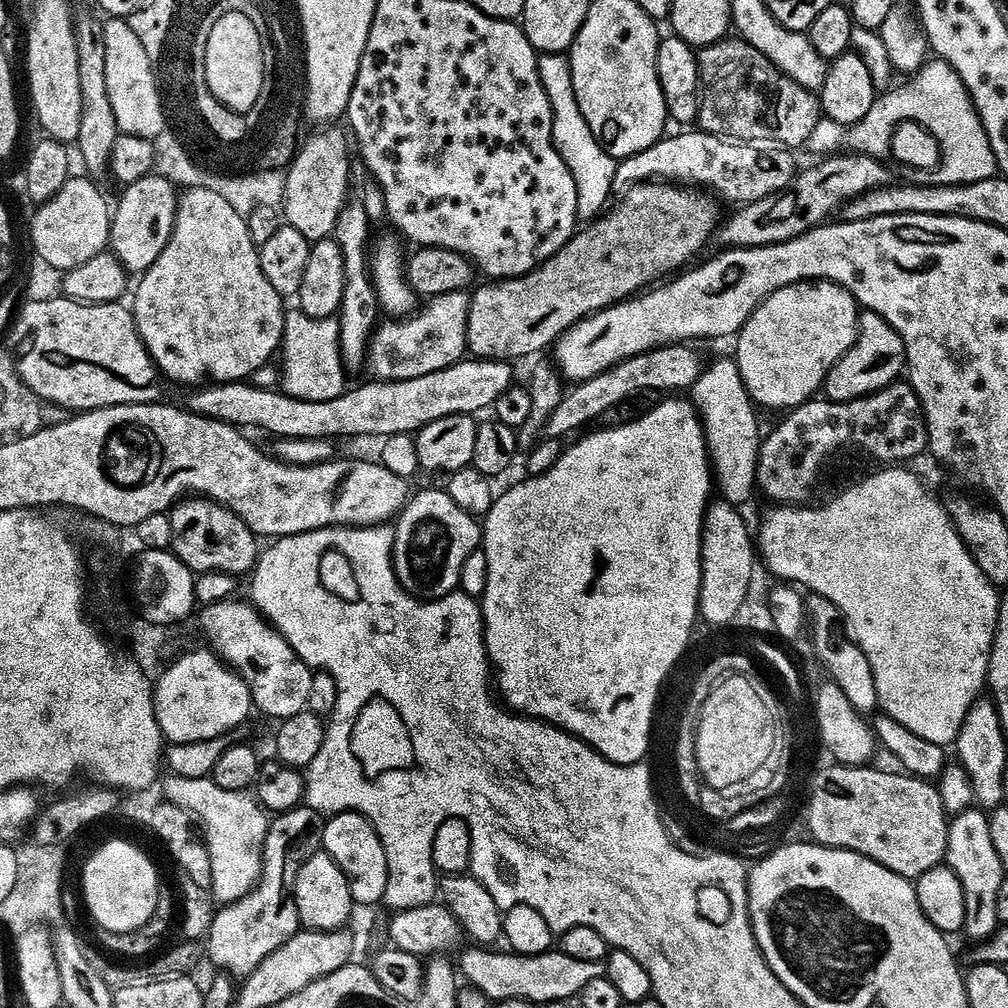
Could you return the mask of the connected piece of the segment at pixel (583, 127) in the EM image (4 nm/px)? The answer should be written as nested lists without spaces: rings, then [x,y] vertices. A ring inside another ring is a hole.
[[[558,52],[541,55],[540,77],[554,114],[554,146],[558,154],[562,154],[566,166],[570,166],[570,174],[574,174],[574,182],[578,186],[578,214],[581,221],[595,221],[609,207],[608,199],[614,196],[618,162],[601,146],[598,138],[594,138],[594,130],[590,130],[582,109],[578,107],[578,94],[574,94],[571,59]]]

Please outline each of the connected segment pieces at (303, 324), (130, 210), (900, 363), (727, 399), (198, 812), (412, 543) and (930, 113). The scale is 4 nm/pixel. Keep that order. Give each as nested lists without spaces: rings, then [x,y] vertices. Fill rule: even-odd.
[[[299,308],[285,313],[280,351],[280,388],[285,396],[300,401],[328,402],[344,395],[348,374],[342,363],[339,336],[340,321],[337,317],[314,319]]]
[[[153,174],[127,185],[123,192],[120,205],[114,208],[110,252],[120,260],[127,273],[143,274],[158,262],[162,250],[166,250],[170,242],[176,225],[178,188],[166,177]]]
[[[867,310],[861,311],[860,330],[854,346],[836,363],[830,374],[823,377],[823,395],[837,404],[849,404],[863,396],[872,396],[875,392],[886,390],[886,386],[897,383],[903,377],[900,375],[905,375],[907,362],[906,346],[898,330],[894,330],[886,318]]]
[[[731,357],[716,361],[712,366],[708,365],[701,371],[699,380],[691,389],[691,397],[696,405],[697,411],[704,424],[704,434],[708,442],[709,459],[715,472],[714,476],[718,485],[718,490],[723,494],[721,496],[727,503],[736,507],[745,507],[753,494],[756,494],[758,485],[757,478],[757,459],[760,456],[760,447],[763,444],[764,432],[760,430],[760,422],[755,401],[745,386],[744,379],[741,376],[740,367],[735,359]]]
[[[168,774],[163,780],[167,803],[182,806],[202,825],[204,839],[208,841],[210,850],[210,870],[214,873],[210,891],[217,905],[241,900],[260,881],[269,813],[253,797],[252,801],[248,792],[222,790],[222,786],[215,784],[211,778],[203,780]]]
[[[447,490],[420,492],[404,505],[394,527],[396,541],[392,565],[396,567],[400,585],[411,596],[423,601],[441,600],[459,589],[466,558],[482,544],[482,524],[477,517],[466,514],[462,506],[457,506]]]
[[[934,58],[906,82],[904,86],[889,89],[890,92],[886,94],[881,93],[871,106],[870,114],[849,128],[828,117],[821,117],[818,126],[810,134],[807,151],[817,156],[828,156],[841,151],[842,146],[850,145],[859,155],[885,159],[892,151],[895,129],[900,123],[914,121],[928,129],[940,144],[942,163],[938,170],[939,183],[973,184],[997,175],[999,168],[989,135],[957,71],[945,60]]]

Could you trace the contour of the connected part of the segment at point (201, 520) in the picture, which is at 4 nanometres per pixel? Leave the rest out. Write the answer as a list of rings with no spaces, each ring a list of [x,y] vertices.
[[[188,498],[176,505],[170,518],[176,532],[172,550],[194,573],[224,572],[246,576],[255,569],[261,553],[259,539],[233,511],[207,498]]]

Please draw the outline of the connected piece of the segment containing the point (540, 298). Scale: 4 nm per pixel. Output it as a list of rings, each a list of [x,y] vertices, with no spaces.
[[[671,182],[638,184],[623,193],[621,200],[624,201],[616,209],[613,207],[605,211],[599,219],[589,223],[585,232],[584,229],[577,231],[565,248],[558,250],[554,258],[550,258],[533,272],[517,276],[515,280],[485,283],[485,288],[477,287],[471,293],[472,304],[468,308],[468,352],[473,357],[517,362],[523,356],[535,357],[543,353],[543,348],[551,349],[579,320],[585,320],[587,316],[601,312],[603,308],[611,308],[622,300],[633,299],[649,286],[663,281],[663,276],[668,271],[676,274],[687,269],[693,263],[691,260],[707,246],[708,239],[717,235],[722,223],[721,205],[707,191],[697,190],[692,186],[677,186]]]

